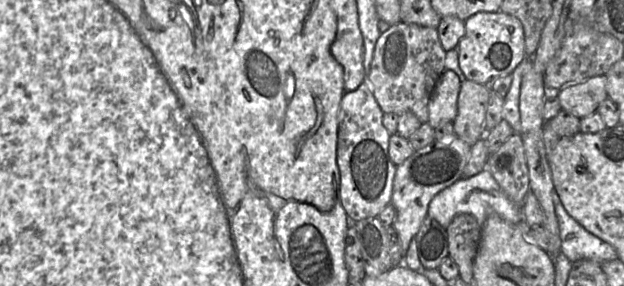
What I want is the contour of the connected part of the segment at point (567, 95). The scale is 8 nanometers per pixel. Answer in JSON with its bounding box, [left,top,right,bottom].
[557,75,608,119]

